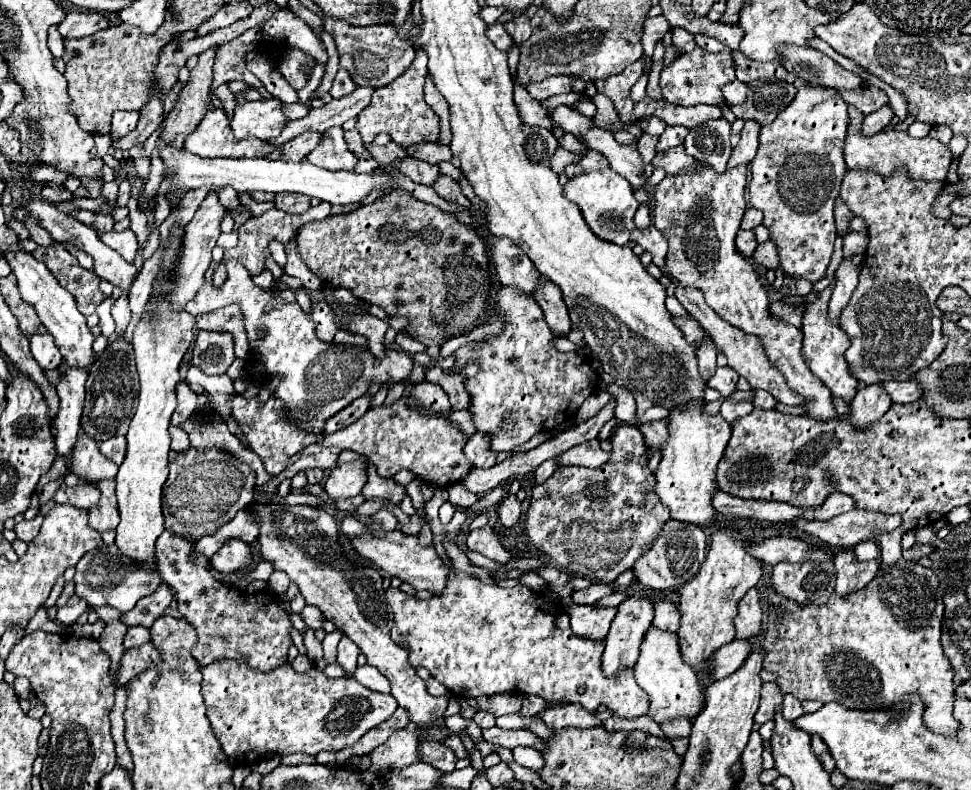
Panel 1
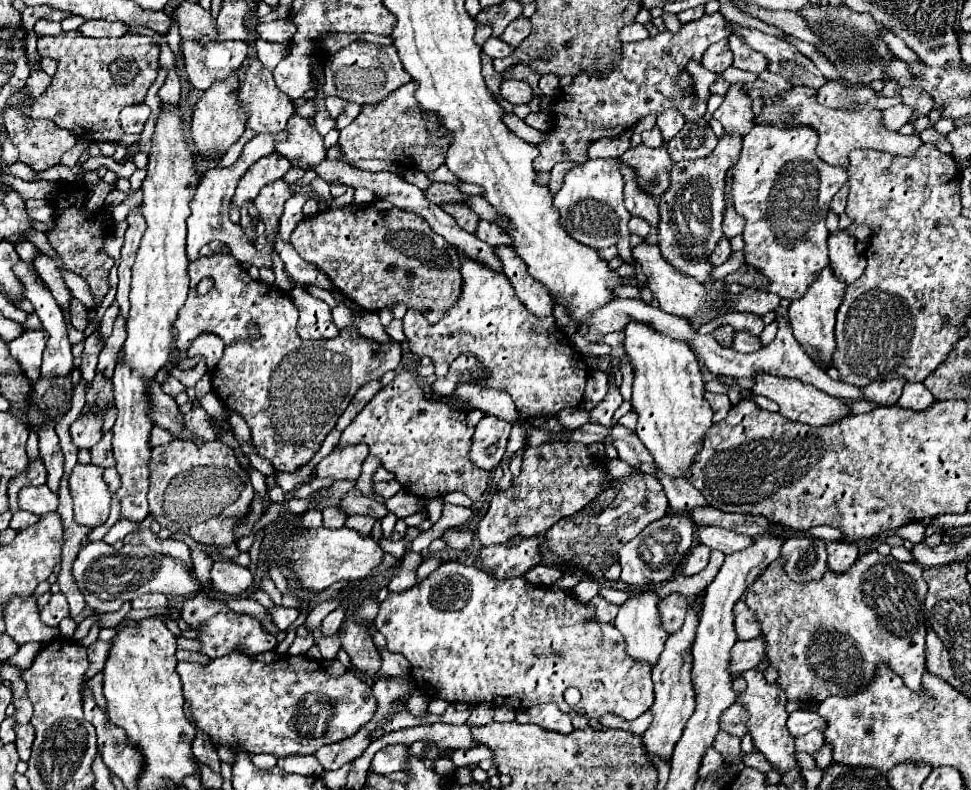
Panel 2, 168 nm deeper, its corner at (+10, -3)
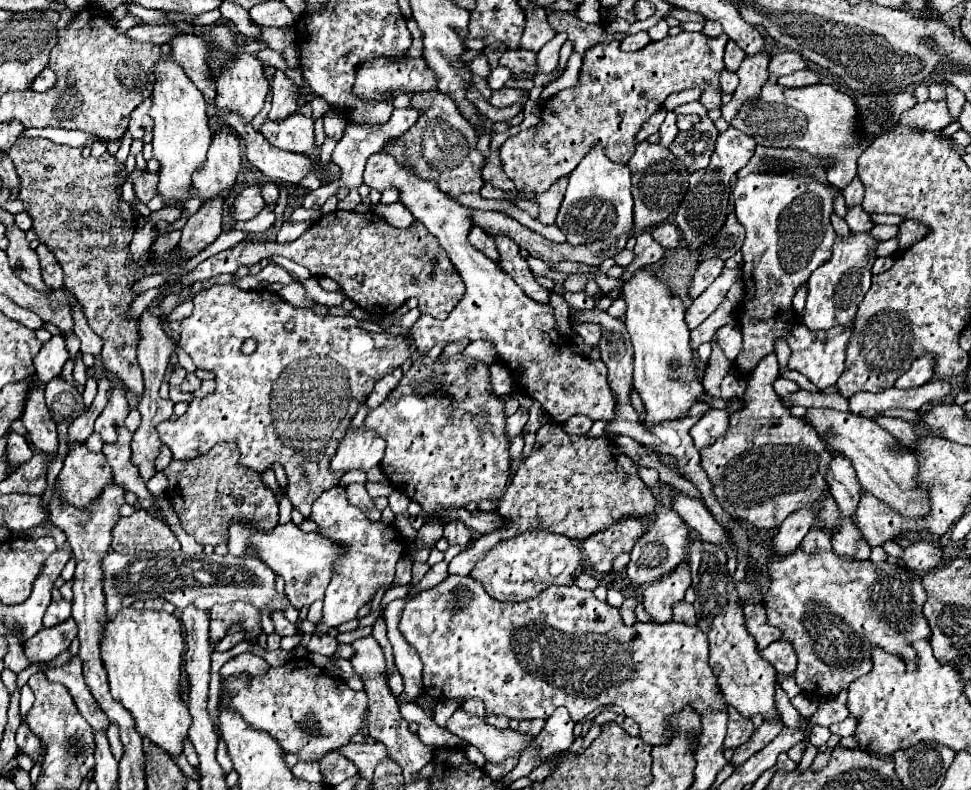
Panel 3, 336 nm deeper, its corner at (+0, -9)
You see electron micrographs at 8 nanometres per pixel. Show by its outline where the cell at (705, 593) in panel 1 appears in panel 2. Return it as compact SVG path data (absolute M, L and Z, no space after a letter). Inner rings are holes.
M687 608L683 626L677 632L669 634L669 638L665 642L665 650L663 650L657 666L653 668L655 702L651 706L651 712L655 714L655 718L653 718L651 726L647 728L647 732L643 734L643 744L645 744L645 750L649 756L657 754L657 756L669 760L677 740L683 734L687 720L695 712L695 688L693 688L693 680L691 680L691 668L693 668L691 646L695 640L697 624L699 624L699 612L695 608Z

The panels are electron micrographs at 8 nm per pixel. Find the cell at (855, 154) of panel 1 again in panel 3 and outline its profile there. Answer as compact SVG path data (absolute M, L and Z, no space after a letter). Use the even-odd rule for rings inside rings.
M765 82L761 88L761 94L757 98L749 100L749 104L745 102L739 108L739 114L729 122L729 126L745 132L757 144L763 144L763 146L801 148L801 150L813 152L815 156L835 158L835 162L829 166L827 178L839 190L849 186L851 180L855 178L855 162L859 158L859 152L863 152L863 148L855 148L855 144L859 144L859 132L855 132L855 102L851 100L851 96L841 94L839 90L835 90L829 84L813 84L813 86L805 86L805 88L787 88L787 86L779 86L773 82Z

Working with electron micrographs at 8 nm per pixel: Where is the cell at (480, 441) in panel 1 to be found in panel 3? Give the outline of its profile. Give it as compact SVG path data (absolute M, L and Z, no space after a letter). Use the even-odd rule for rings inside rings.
M519 406L519 410L513 416L507 418L507 436L509 438L515 438L517 434L521 434L523 428L525 428L525 424L527 424L527 418L529 418L527 408Z

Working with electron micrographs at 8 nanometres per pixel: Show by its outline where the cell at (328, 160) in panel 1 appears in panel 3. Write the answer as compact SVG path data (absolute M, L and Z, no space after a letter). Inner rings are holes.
M301 114L287 116L285 120L265 120L259 132L277 148L299 152L299 154L317 154L319 148L315 148L313 140L313 118L305 118Z

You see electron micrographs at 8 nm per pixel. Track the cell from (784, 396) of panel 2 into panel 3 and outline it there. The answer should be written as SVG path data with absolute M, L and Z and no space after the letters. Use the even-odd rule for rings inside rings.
M809 408L803 420L813 428L817 428L817 432L825 436L831 446L835 446L835 450L843 452L843 456L847 456L853 462L863 492L869 492L877 500L885 502L903 518L921 520L929 514L927 488L919 484L915 474L919 470L917 456L907 448L901 448L899 440L893 438L883 428L879 428L875 420L865 418L861 414L827 410L827 408L819 408L819 410Z

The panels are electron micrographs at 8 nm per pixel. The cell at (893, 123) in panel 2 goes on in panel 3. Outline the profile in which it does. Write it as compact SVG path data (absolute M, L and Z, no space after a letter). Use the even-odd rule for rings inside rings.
M927 100L923 104L915 104L911 112L905 112L901 116L901 124L919 126L925 130L943 130L951 122L953 122L953 116L949 114L945 100L939 100L939 102Z

